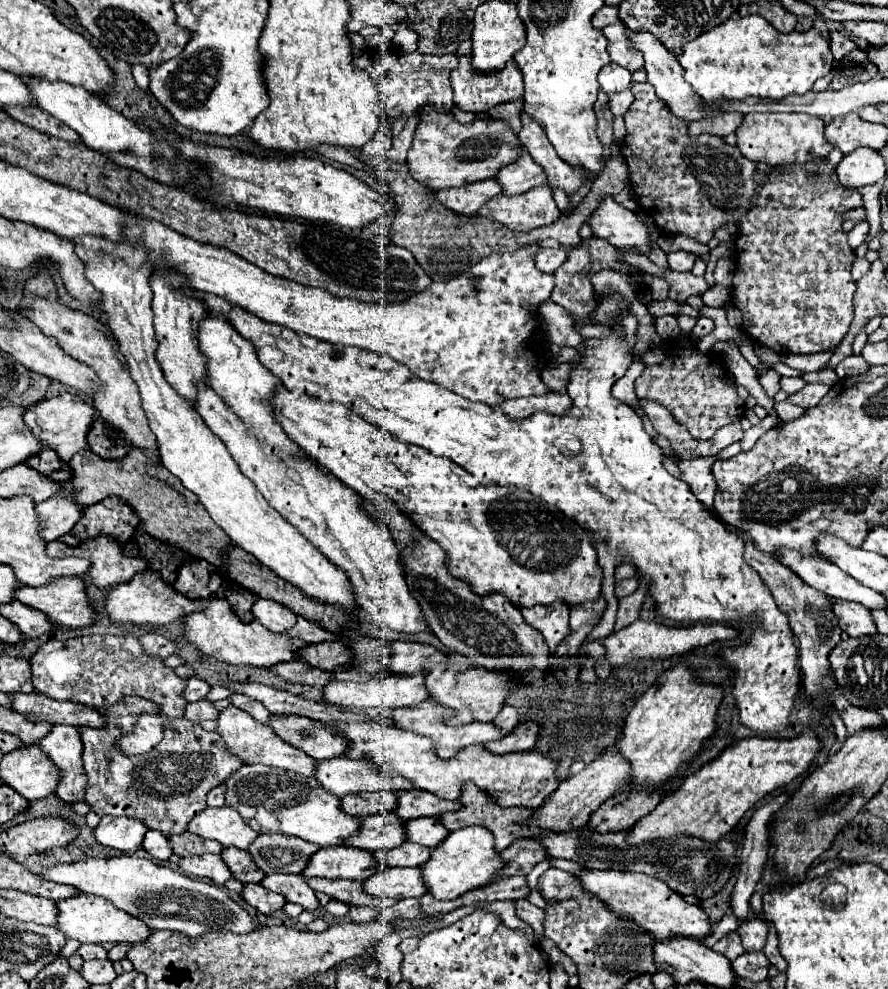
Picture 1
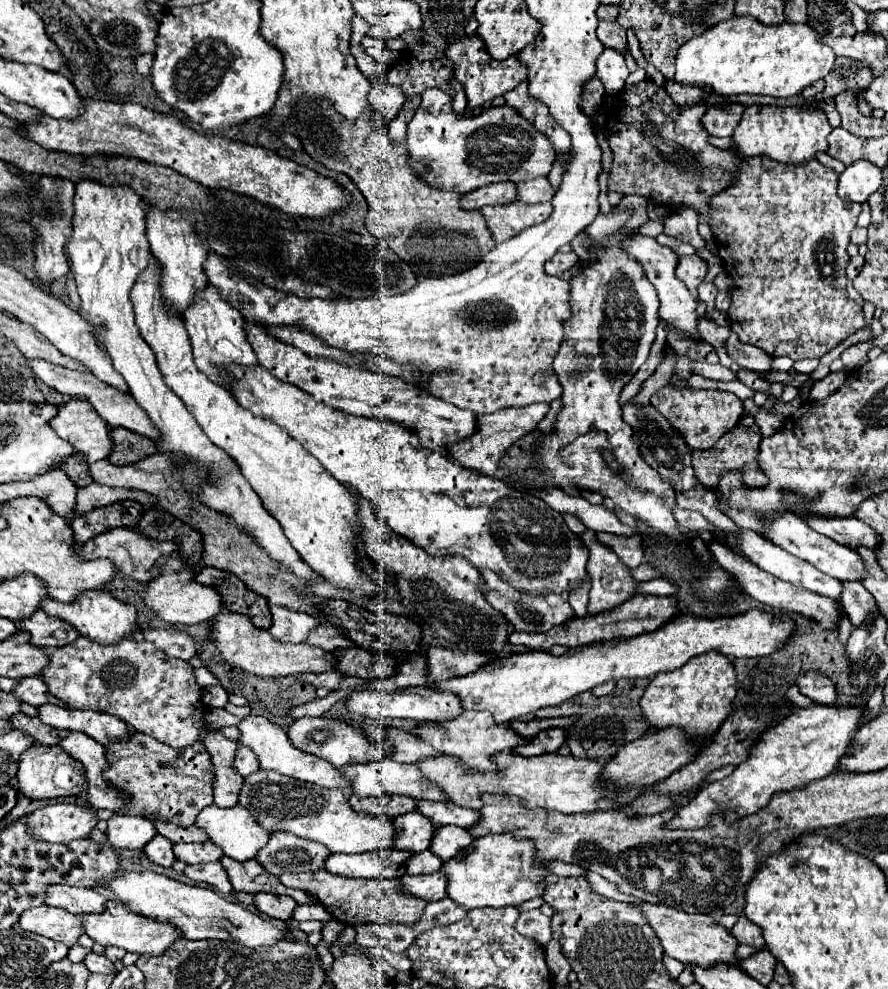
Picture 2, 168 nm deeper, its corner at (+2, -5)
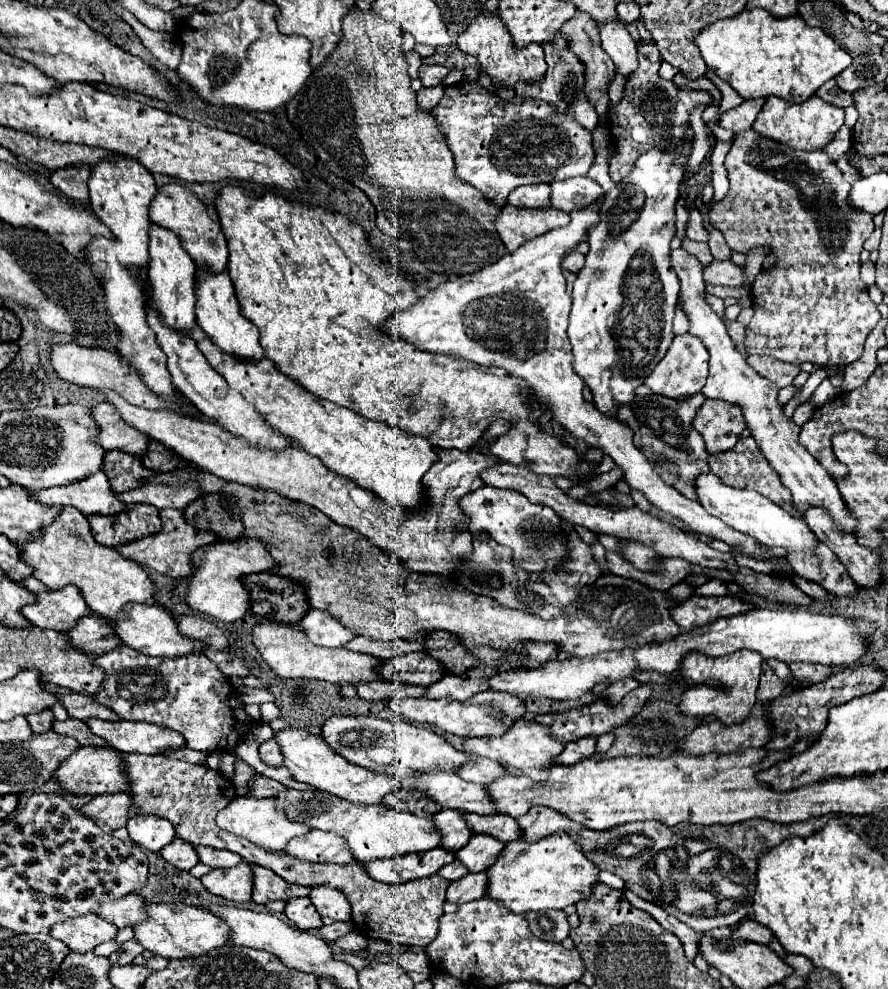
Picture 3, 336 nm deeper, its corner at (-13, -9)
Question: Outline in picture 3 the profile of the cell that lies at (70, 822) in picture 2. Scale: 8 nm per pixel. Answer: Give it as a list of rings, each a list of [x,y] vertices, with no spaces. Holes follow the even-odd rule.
[[[113,793],[113,795],[97,795],[93,797],[81,811],[89,815],[93,821],[97,821],[101,827],[115,831],[125,827],[129,819],[129,807],[131,807],[131,795],[129,793]]]

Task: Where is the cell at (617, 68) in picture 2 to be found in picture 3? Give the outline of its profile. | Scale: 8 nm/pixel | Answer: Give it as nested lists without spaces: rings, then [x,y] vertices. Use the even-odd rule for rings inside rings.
[[[623,19],[601,25],[601,43],[623,77],[637,69],[637,43],[629,35]]]

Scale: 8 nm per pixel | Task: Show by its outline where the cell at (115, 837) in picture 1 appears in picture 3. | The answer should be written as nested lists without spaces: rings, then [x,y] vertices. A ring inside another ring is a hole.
[[[133,815],[127,821],[127,831],[137,845],[149,851],[161,851],[175,837],[171,821],[155,815]]]

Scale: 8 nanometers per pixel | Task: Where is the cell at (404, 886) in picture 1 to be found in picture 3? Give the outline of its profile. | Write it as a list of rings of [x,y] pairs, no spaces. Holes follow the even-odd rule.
[[[469,873],[449,885],[447,901],[463,905],[485,897],[485,893],[487,893],[487,873]]]

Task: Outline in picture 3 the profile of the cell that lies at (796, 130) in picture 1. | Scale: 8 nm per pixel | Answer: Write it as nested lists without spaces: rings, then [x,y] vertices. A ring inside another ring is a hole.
[[[817,95],[807,99],[805,103],[789,103],[781,97],[767,97],[767,103],[763,105],[759,117],[755,119],[753,129],[773,141],[789,143],[789,147],[793,149],[809,151],[809,149],[823,149],[833,139],[833,135],[841,129],[843,119],[845,119],[843,109],[823,101]]]

